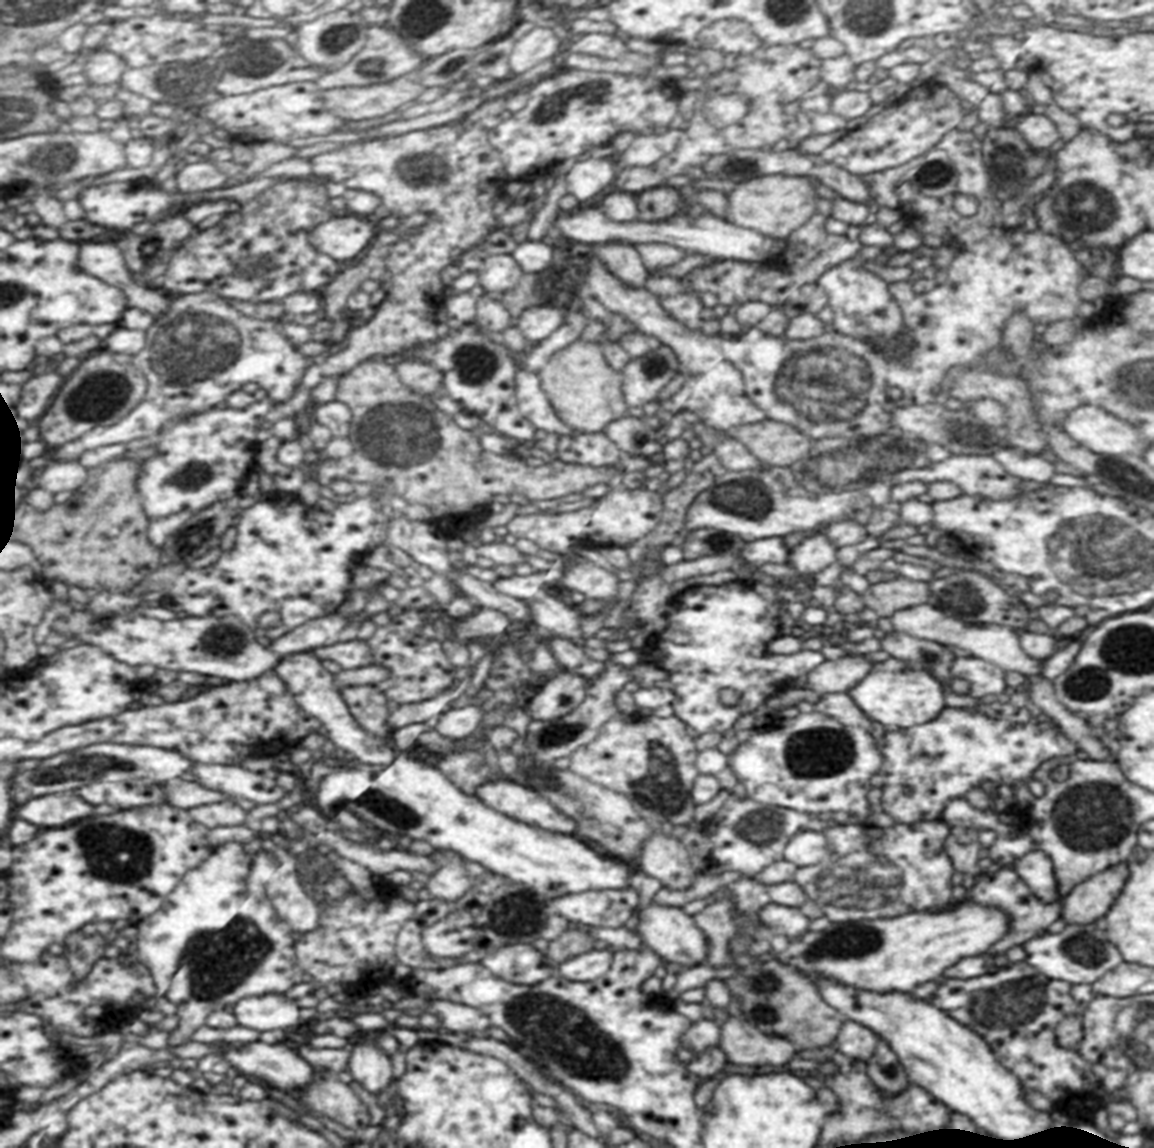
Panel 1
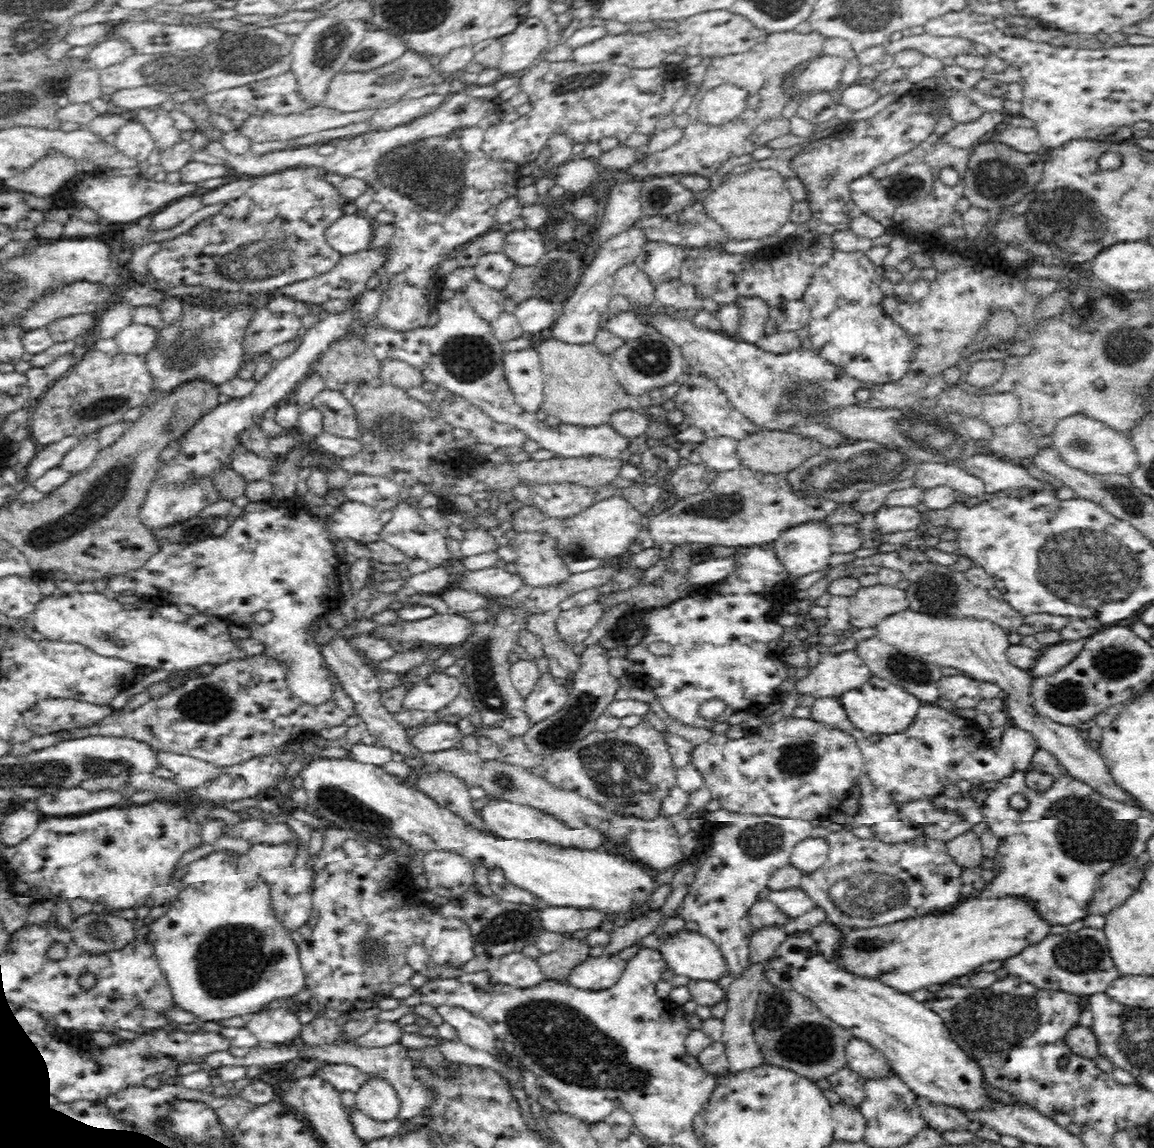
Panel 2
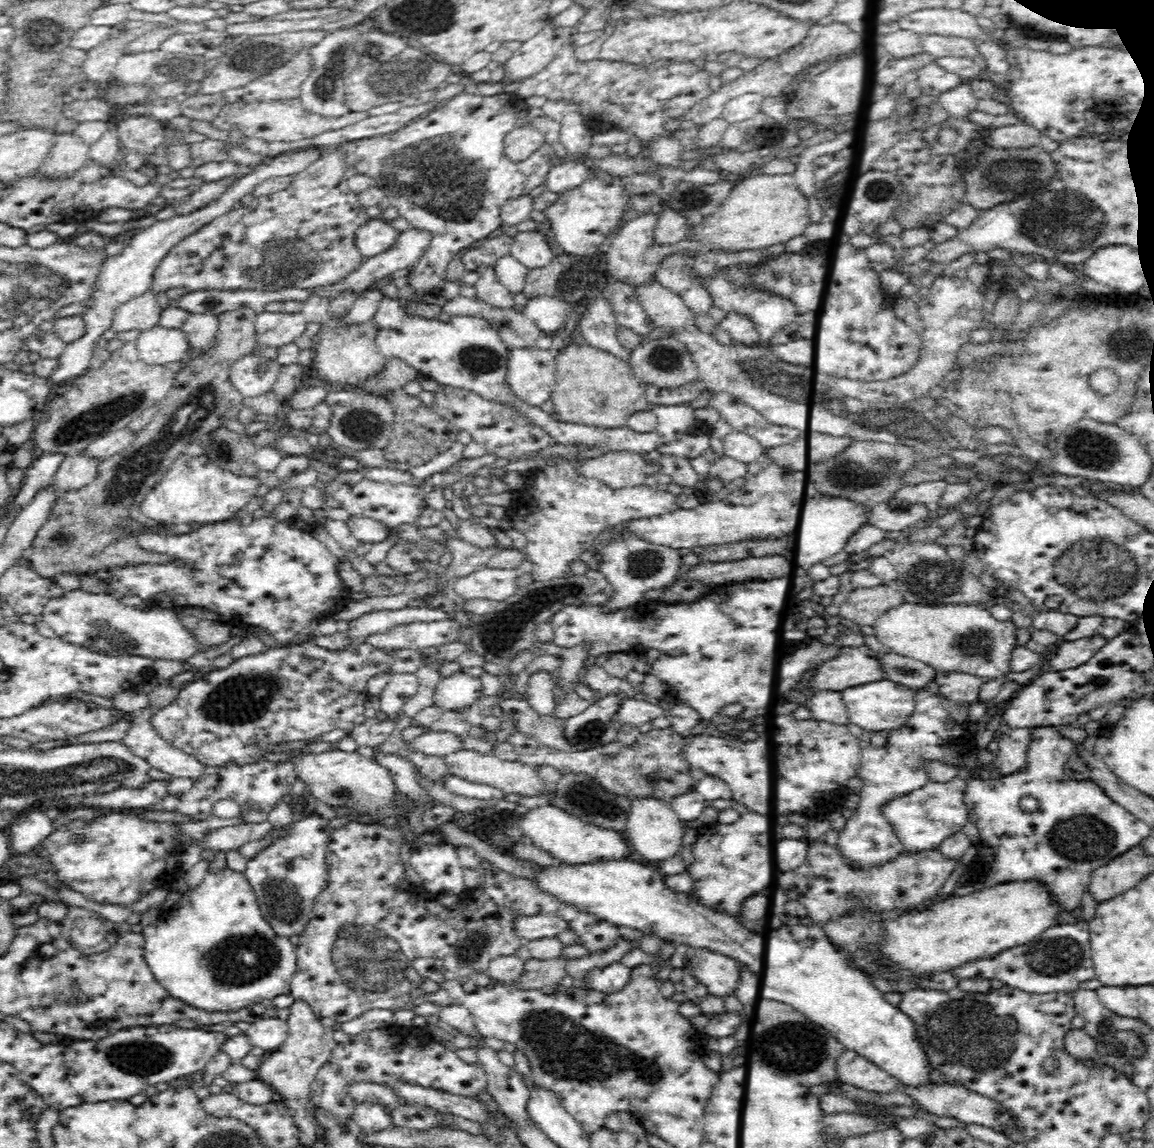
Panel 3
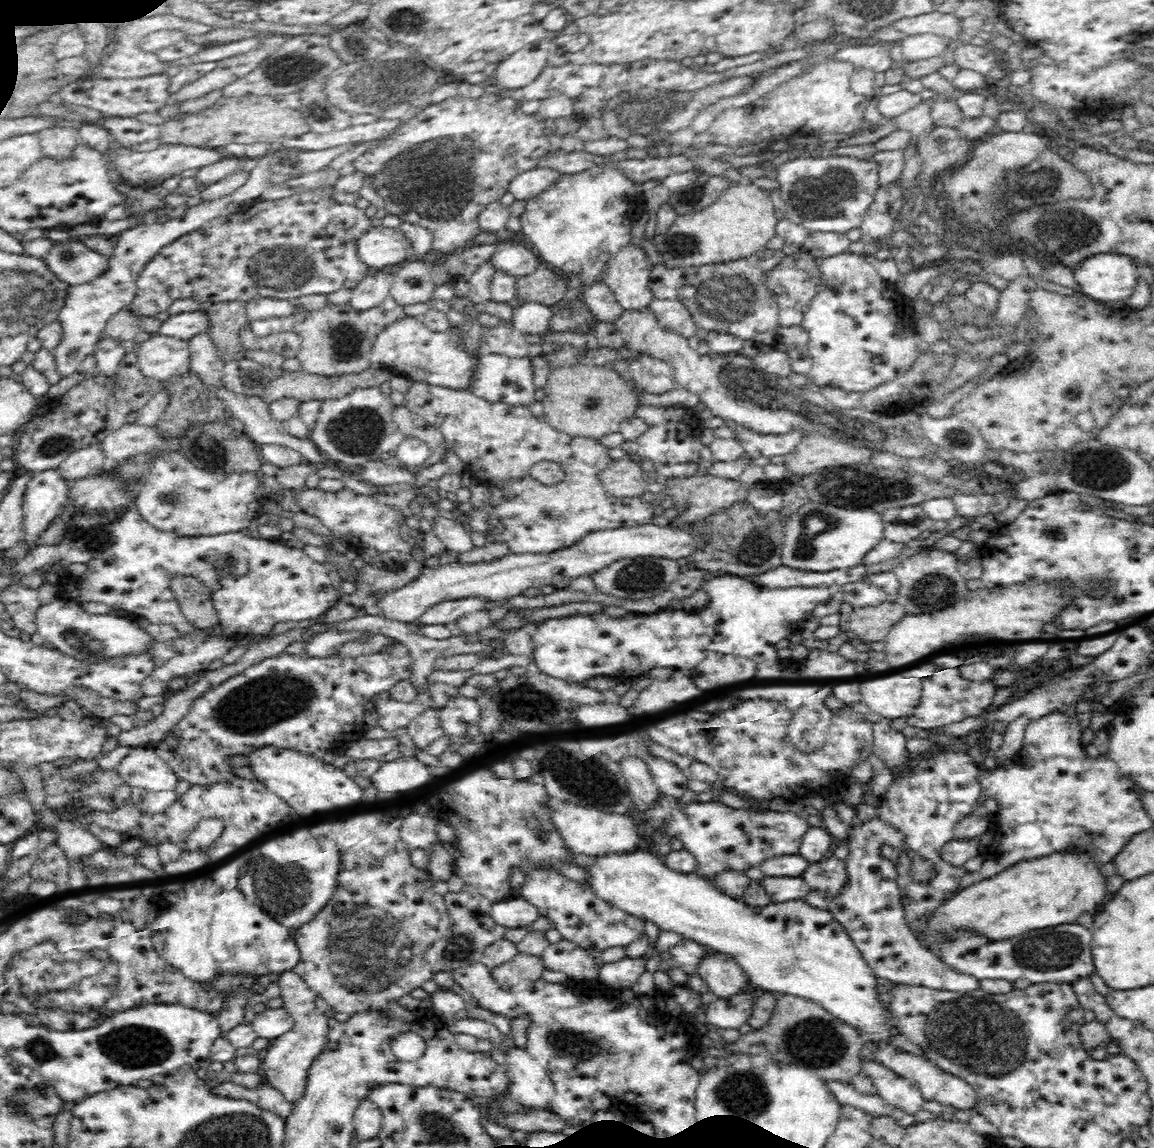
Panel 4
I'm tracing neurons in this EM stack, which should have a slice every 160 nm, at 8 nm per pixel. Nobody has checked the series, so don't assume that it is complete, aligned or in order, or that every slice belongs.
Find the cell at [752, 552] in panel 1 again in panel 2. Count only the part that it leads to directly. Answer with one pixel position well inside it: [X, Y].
[721, 640]

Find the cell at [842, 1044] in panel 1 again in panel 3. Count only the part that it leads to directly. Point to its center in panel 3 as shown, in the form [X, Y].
[854, 1069]

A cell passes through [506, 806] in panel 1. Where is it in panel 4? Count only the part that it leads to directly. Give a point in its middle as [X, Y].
[587, 831]

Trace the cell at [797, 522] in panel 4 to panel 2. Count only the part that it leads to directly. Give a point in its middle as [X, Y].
[806, 549]

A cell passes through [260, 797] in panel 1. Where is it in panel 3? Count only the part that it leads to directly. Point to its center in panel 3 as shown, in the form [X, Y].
[144, 740]

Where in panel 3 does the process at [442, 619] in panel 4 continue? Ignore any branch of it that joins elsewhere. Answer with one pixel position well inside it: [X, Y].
[494, 585]

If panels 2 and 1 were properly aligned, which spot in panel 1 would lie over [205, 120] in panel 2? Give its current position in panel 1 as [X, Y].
[208, 127]

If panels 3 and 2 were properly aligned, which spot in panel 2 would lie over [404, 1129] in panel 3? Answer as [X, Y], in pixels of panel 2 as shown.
[408, 1127]

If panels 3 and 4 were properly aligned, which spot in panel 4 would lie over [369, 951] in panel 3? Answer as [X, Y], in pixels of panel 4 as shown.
[368, 934]

